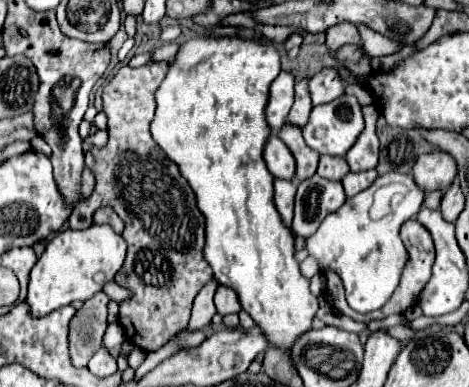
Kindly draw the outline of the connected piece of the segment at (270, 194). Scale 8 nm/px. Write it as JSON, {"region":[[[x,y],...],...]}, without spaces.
{"region":[[[202,37],[182,43],[182,49],[172,61],[166,79],[156,89],[158,107],[152,121],[152,137],[178,165],[182,177],[194,189],[196,205],[206,217],[204,259],[212,267],[214,279],[238,293],[242,309],[250,313],[274,347],[290,349],[292,341],[312,327],[318,299],[310,293],[308,279],[302,277],[294,259],[294,239],[290,229],[282,225],[276,211],[274,177],[262,157],[264,145],[272,131],[266,121],[268,89],[278,73],[280,55],[270,41],[244,37]]]}

